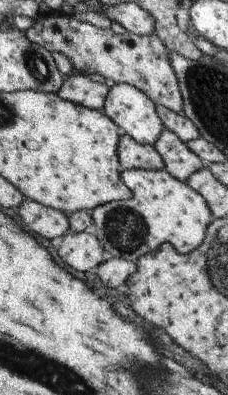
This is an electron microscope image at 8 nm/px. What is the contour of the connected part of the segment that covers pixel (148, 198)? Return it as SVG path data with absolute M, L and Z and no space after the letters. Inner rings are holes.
M129 169L121 171L122 181L132 190L132 197L124 201L111 201L93 208L93 222L97 226L97 238L106 250L107 256L117 256L129 262L136 262L140 256L157 250L164 242L175 247L179 254L189 254L206 237L206 230L212 217L207 201L186 181L171 176L165 169Z

